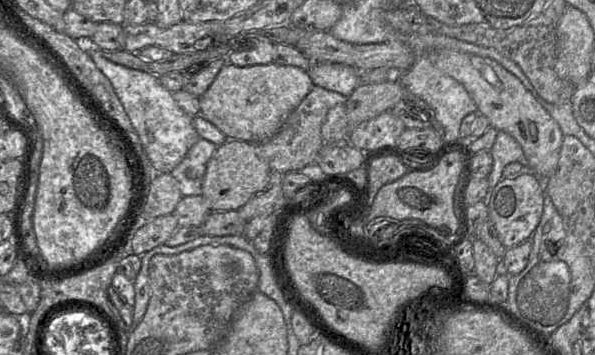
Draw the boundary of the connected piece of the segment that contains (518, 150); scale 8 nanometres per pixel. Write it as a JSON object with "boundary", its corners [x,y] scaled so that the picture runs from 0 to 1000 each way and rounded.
{"boundary":[[[837,369],[824,428],[829,442],[829,470],[820,493],[822,552],[845,501],[845,479],[855,459],[874,456],[881,470],[889,470],[889,456],[876,408],[847,369]]]}

